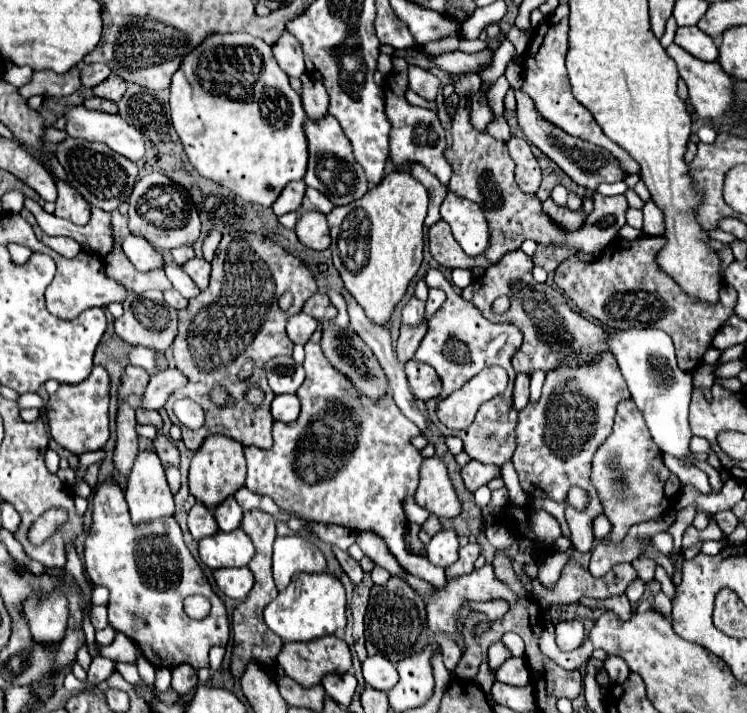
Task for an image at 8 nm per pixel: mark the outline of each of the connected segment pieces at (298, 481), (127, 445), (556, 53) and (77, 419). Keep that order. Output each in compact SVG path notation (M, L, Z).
M305 344L305 362L303 368L307 372L305 382L297 390L297 398L301 400L301 414L291 424L275 422L275 442L271 450L251 450L251 446L243 446L247 460L247 482L245 486L257 494L271 496L275 504L283 510L297 512L305 518L325 524L339 524L353 532L373 530L381 536L389 552L397 558L401 568L433 586L445 584L445 570L431 564L425 556L411 554L405 546L407 532L407 516L403 510L403 500L413 496L419 484L419 466L423 456L417 448L409 444L413 436L419 434L419 428L407 420L393 398L385 396L379 402L367 400L363 394L353 390L353 386L341 376L323 356L319 344Z
M119 404L117 410L117 448L115 448L115 468L123 474L129 476L133 462L137 458L137 430L135 430L135 410L129 408L129 404Z
M559 4L559 8L547 16L535 30L531 36L531 44L527 48L527 52L523 54L523 92L533 98L535 108L539 112L541 118L545 118L547 122L551 122L553 126L561 128L563 132L567 132L569 136L587 140L591 144L597 144L601 148L607 148L613 152L613 156L617 160L621 160L621 168L629 174L639 174L641 168L637 168L637 162L619 148L619 144L613 144L613 140L609 140L601 128L595 124L593 116L589 110L581 108L581 104L577 104L577 100L573 100L571 88L569 88L569 78L567 78L567 70L565 70L565 54L567 54L567 32L569 32L569 6L567 4Z
M95 366L93 372L79 384L61 384L47 402L51 438L77 456L101 450L109 440L109 388L111 380L103 366Z

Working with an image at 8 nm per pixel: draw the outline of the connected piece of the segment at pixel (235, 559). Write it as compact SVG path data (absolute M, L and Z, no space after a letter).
M241 530L217 532L199 542L199 558L211 570L225 566L247 566L253 558L255 548L251 538Z

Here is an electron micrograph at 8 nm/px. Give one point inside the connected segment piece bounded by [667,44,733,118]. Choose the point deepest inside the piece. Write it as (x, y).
(709, 85)

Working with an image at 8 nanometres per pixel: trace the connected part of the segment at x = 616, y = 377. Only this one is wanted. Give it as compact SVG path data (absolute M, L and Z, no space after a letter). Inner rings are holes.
M605 354L597 364L587 364L581 368L561 366L549 372L543 384L541 400L537 404L527 404L527 408L519 412L513 464L519 474L521 488L531 496L551 498L555 502L565 502L567 490L571 486L587 488L591 496L589 508L585 512L579 512L571 506L565 508L573 546L579 552L591 552L595 542L593 520L603 512L599 496L589 480L591 460L613 428L617 404L629 398L629 388L621 376L617 360Z

